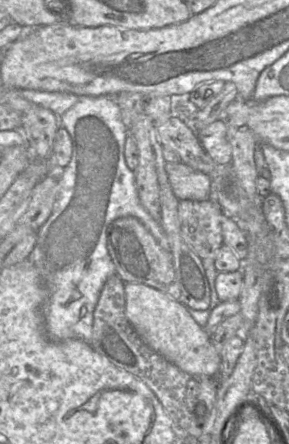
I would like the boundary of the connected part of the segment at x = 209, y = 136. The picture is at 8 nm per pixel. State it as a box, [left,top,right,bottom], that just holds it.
[197,119,232,164]

